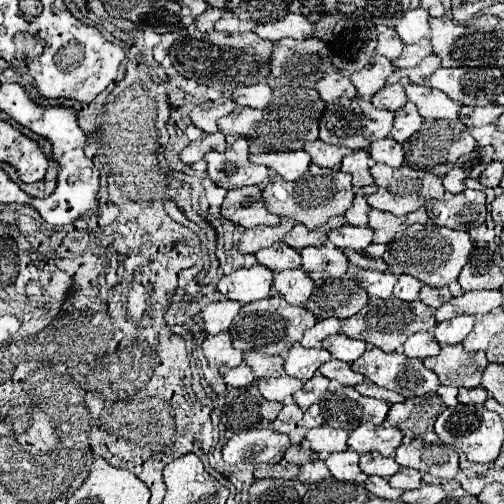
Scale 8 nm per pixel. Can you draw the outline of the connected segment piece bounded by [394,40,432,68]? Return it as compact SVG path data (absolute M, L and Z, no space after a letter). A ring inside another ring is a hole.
M422 40L418 44L410 44L410 48L406 46L402 56L394 62L394 66L398 68L410 68L410 66L416 66L422 58L426 58L428 54L432 54L432 44L430 40Z

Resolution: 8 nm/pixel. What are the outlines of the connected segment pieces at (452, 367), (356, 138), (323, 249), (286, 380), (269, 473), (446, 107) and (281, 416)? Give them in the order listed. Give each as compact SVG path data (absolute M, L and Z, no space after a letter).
M462 344L444 346L438 356L426 358L424 366L434 370L446 386L474 388L482 382L482 372L488 366L484 352L464 352Z
M338 98L328 102L320 120L320 140L336 146L348 146L352 150L366 150L374 140L388 138L392 132L394 114L390 110L380 110L372 102L362 98Z
M320 246L320 248L304 248L302 252L302 270L316 282L326 278L342 278L350 266L346 254L332 246Z
M280 376L280 378L260 378L258 380L258 388L260 394L266 400L274 400L274 402L282 402L286 398L290 398L296 390L300 390L304 384L302 380L296 380L292 376Z
M282 460L282 462L274 464L274 466L258 468L258 470L254 472L254 476L256 476L256 478L286 478L286 480L290 480L290 478L296 478L298 472L300 472L298 466L292 466L292 464L288 464L288 462Z
M406 84L406 96L420 108L422 116L426 120L458 120L462 104L456 100L450 100L440 90L432 86L420 86L420 84Z
M285 405L279 412L276 420L268 428L272 428L272 430L276 430L276 432L280 432L281 434L288 434L289 437L289 434L296 429L307 429L298 424L298 421L302 419L303 411L298 405Z

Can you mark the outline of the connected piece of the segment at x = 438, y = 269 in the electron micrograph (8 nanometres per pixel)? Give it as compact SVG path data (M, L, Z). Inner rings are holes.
M412 224L406 230L398 232L392 242L388 242L388 250L384 252L384 262L394 274L410 274L422 280L428 286L448 286L454 282L468 262L470 252L474 250L474 242L468 232L458 232L450 228L440 228L438 224Z

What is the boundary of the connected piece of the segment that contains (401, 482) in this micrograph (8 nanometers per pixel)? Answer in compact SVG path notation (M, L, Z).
M402 468L394 476L390 476L388 482L390 482L392 488L398 488L398 490L414 490L414 488L420 488L422 486L422 476L420 476L418 470Z

